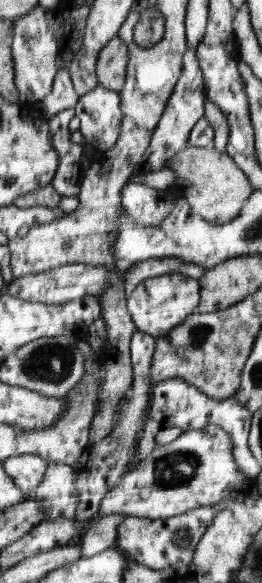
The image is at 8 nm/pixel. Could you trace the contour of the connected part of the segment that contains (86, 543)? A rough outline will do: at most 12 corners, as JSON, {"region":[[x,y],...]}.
{"region":[[123,514],[98,515],[80,538],[80,558],[116,546]]}

